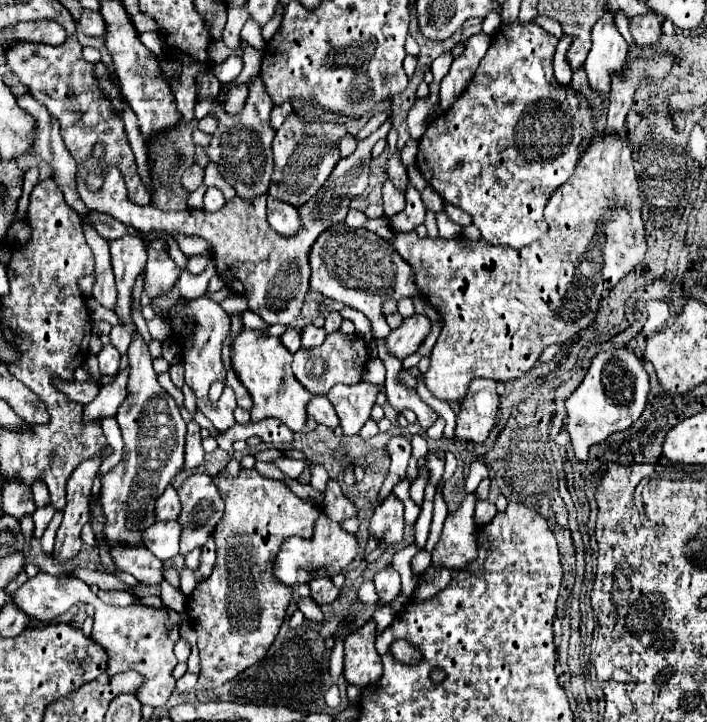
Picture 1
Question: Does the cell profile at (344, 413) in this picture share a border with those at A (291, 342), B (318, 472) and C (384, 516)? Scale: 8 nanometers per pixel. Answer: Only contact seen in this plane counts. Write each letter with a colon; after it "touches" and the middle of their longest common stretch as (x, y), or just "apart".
A: apart
B: apart
C: apart

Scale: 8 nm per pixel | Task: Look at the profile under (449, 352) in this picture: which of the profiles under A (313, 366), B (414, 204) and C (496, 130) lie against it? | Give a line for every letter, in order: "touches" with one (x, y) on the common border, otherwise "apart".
A: apart
B: touches (403, 230)
C: touches (543, 211)

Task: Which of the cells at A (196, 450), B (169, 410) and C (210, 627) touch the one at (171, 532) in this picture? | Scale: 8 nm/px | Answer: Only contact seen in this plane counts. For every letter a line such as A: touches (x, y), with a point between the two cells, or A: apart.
A: apart
B: touches (144, 531)
C: apart

